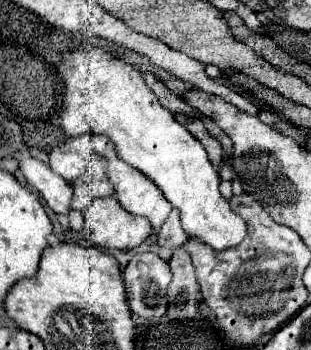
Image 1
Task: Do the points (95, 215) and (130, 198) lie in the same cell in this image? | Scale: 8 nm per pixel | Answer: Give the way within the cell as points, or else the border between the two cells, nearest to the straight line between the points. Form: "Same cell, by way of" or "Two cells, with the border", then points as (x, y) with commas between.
Two cells, with the border (113, 196), (116, 197), (116, 200), (130, 214), (146, 217), (151, 222), (153, 229), (155, 229)

